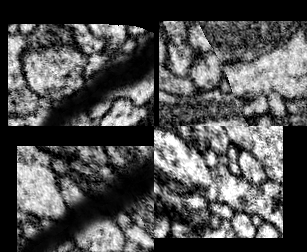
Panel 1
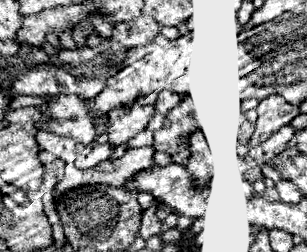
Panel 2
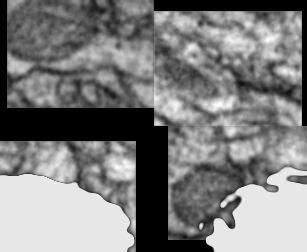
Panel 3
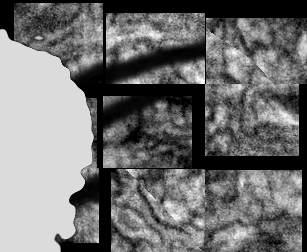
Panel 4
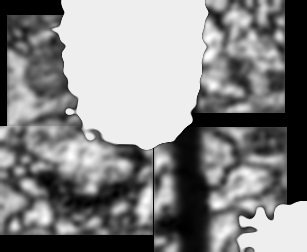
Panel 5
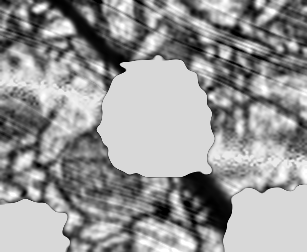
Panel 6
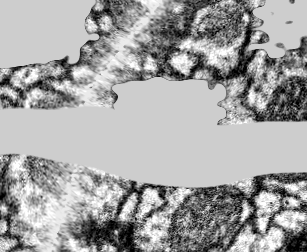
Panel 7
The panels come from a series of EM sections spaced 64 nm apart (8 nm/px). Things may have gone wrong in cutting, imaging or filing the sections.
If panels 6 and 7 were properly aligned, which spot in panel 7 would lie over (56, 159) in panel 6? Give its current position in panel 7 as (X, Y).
(248, 199)

